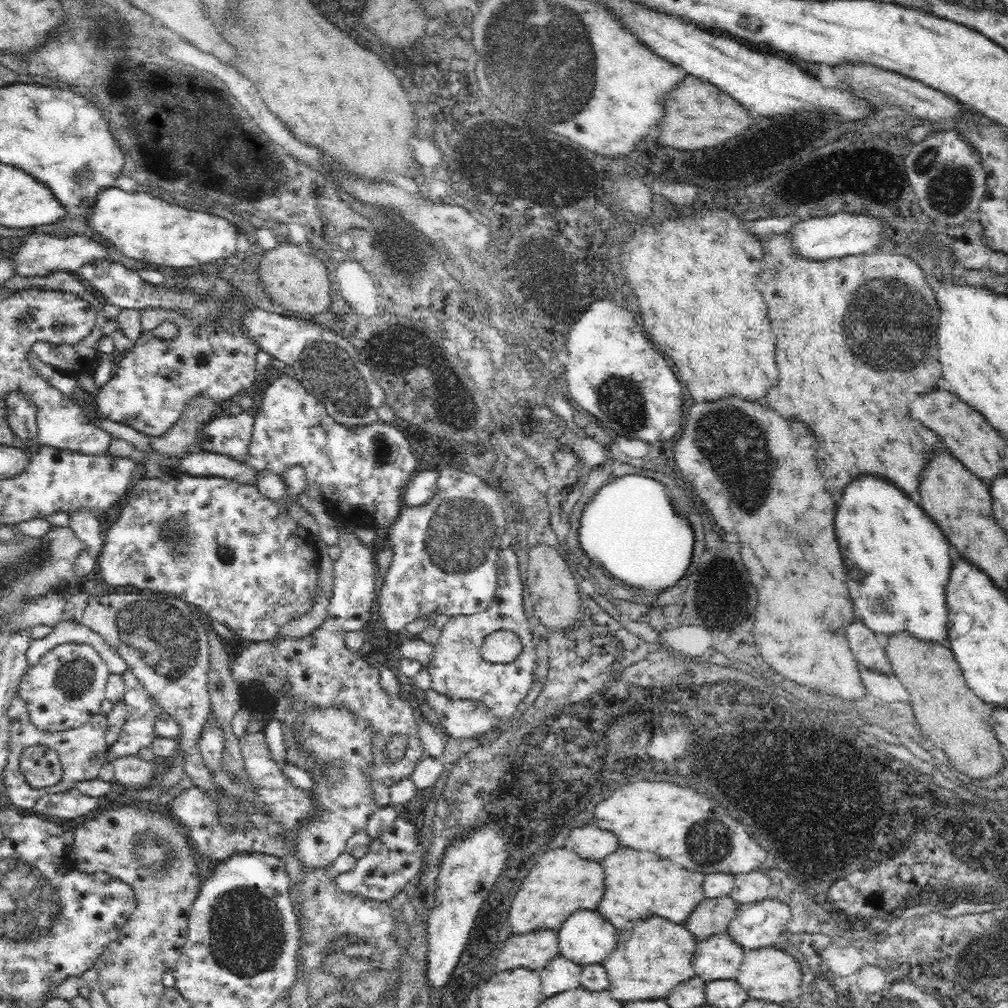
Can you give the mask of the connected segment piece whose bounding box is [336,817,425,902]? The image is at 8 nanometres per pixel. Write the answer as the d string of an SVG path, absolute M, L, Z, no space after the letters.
M398 817L390 828L385 828L367 844L364 856L355 862L351 872L337 876L338 884L348 892L358 892L379 901L395 901L404 897L406 888L422 874L424 852L420 848L420 830Z

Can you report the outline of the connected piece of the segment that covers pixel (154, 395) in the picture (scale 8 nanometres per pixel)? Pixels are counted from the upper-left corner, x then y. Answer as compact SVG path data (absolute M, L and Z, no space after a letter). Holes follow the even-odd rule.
M209 275L176 277L173 281L167 280L166 283L173 288L197 289L200 294L210 294L216 299L230 303L232 318L222 322L220 328L200 328L177 312L161 308L141 310L144 336L139 338L119 362L114 378L100 390L96 402L97 413L102 421L109 419L122 423L151 437L162 436L170 430L183 415L190 400L205 398L213 402L213 407L221 412L240 392L250 393L258 378L255 367L258 347L237 330L237 318L242 312L242 306L245 307L238 298L234 299L235 296L239 296L239 292L233 292L226 280ZM166 320L178 326L178 334L172 340L158 339L151 332Z

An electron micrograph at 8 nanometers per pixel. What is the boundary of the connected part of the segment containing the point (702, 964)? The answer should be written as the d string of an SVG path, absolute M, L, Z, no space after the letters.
M727 931L720 932L697 944L694 968L700 980L710 983L737 978L745 953L739 944L732 942Z

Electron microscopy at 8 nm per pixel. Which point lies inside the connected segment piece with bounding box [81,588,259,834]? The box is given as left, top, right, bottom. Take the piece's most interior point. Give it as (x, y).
(162, 641)

